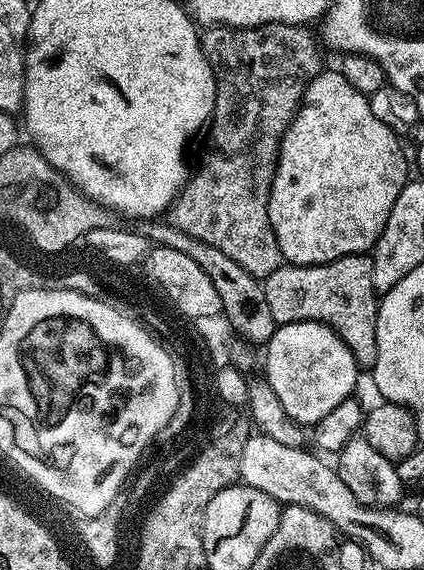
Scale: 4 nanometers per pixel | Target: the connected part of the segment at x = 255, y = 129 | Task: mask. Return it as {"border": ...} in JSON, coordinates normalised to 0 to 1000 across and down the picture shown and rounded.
{"border":[[[627,39],[613,46],[493,46],[474,60],[479,96],[498,114],[498,125],[507,135],[507,188],[493,209],[498,237],[488,242],[488,265],[479,270],[479,286],[462,298],[458,293],[455,304],[425,326],[422,339],[413,342],[413,351],[399,363],[399,388],[427,407],[436,407],[483,428],[502,428],[502,435],[521,435],[521,442],[531,442],[531,449],[540,449],[540,456],[559,456],[559,463],[568,463],[568,470],[578,470],[578,477],[587,477],[613,491],[634,486],[653,468],[670,465],[667,444],[653,428],[653,414],[634,393],[634,344],[639,342],[639,325],[649,314],[649,293],[658,289],[658,261],[667,251],[667,233],[686,223],[696,200],[712,186],[724,151],[767,121],[762,95],[752,89],[755,68],[750,65],[743,68],[724,53],[731,51],[722,44],[693,46],[670,39]]]}

